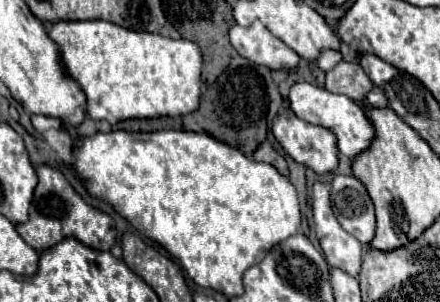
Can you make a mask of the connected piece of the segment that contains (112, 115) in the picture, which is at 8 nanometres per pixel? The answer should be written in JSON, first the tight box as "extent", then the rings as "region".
{"extent":[49,20,203,124],"region":[[[107,20],[57,22],[49,36],[59,44],[67,72],[85,92],[87,114],[93,120],[117,124],[129,118],[183,116],[199,108],[203,58],[191,40],[133,32]]]}

